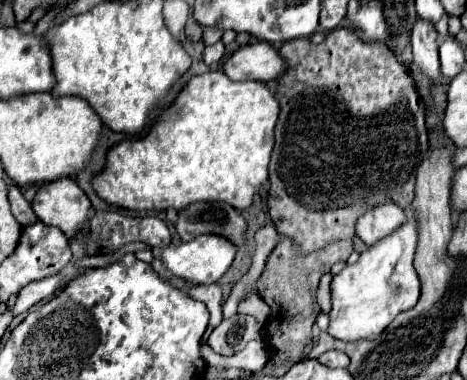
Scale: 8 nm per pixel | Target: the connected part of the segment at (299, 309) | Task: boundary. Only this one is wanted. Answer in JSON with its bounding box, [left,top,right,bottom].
[257,237,353,361]

